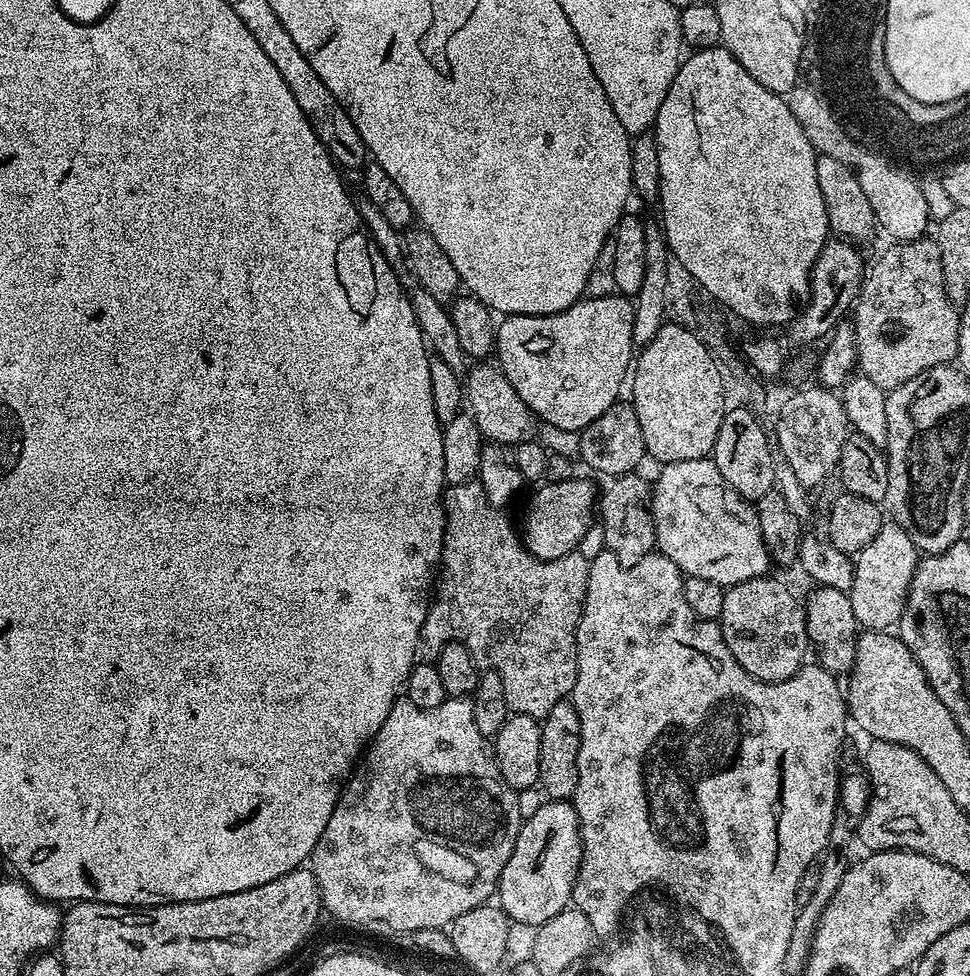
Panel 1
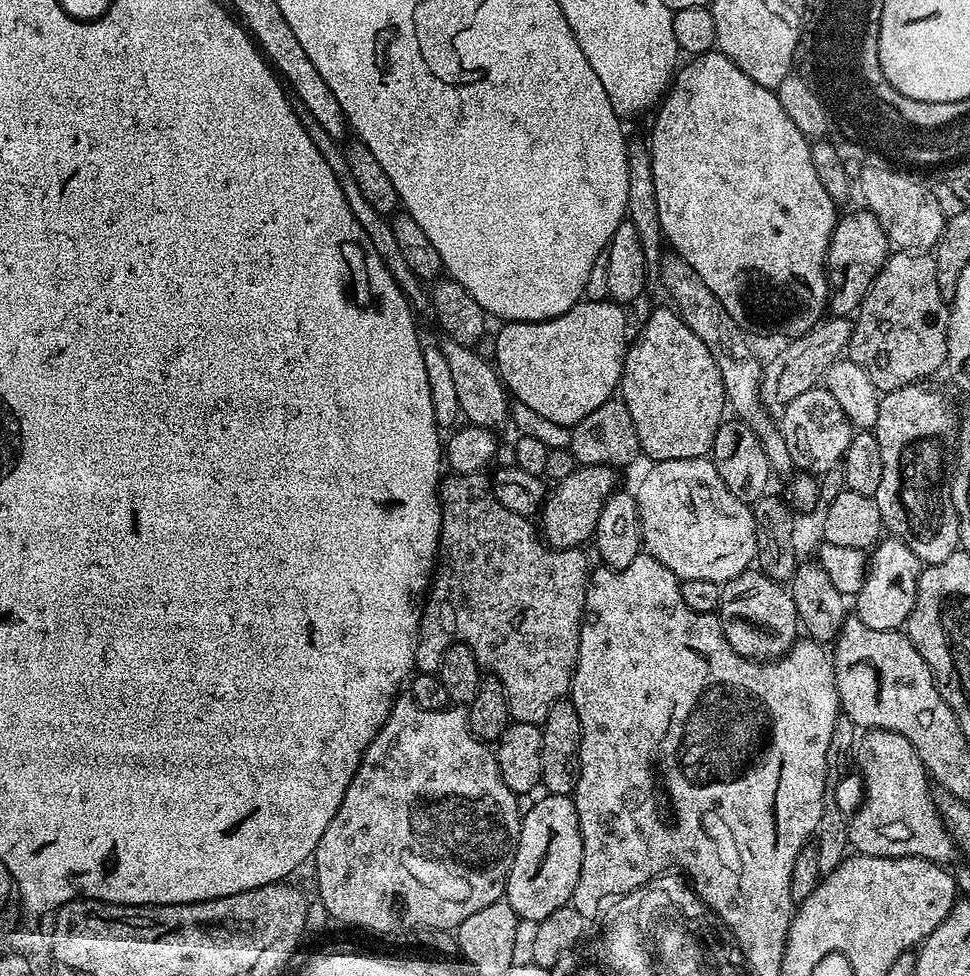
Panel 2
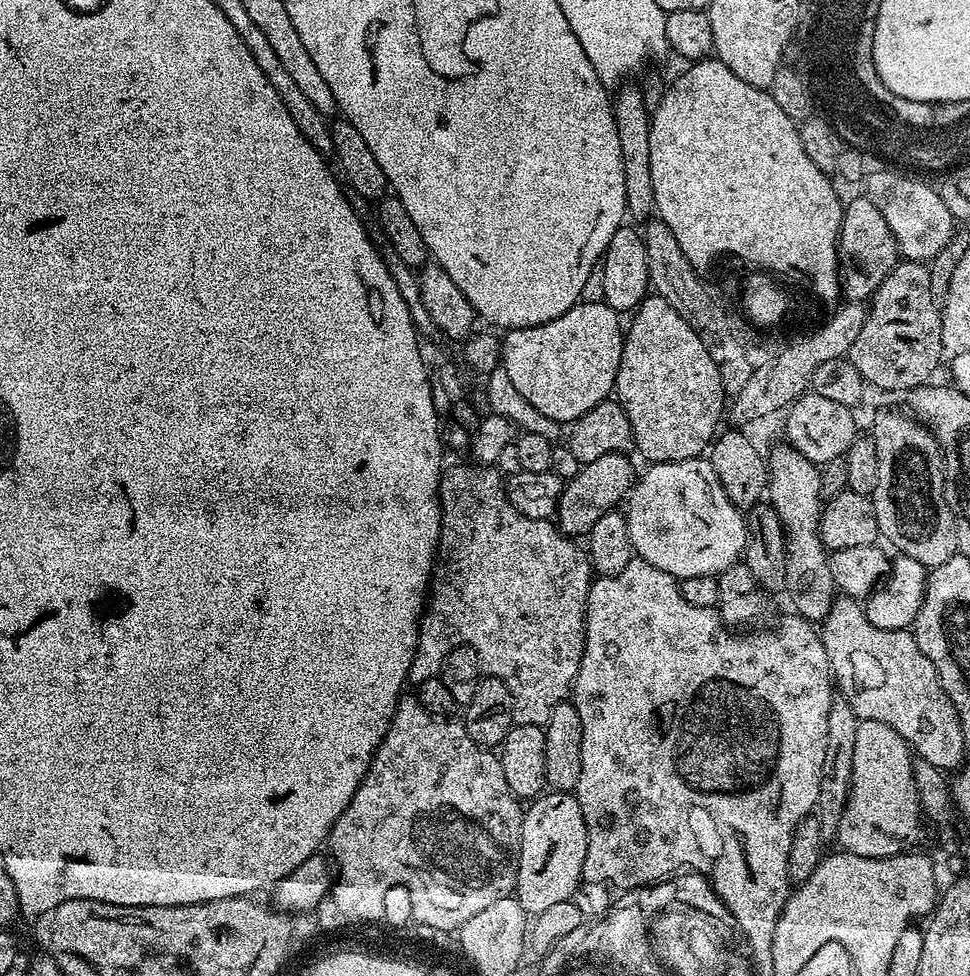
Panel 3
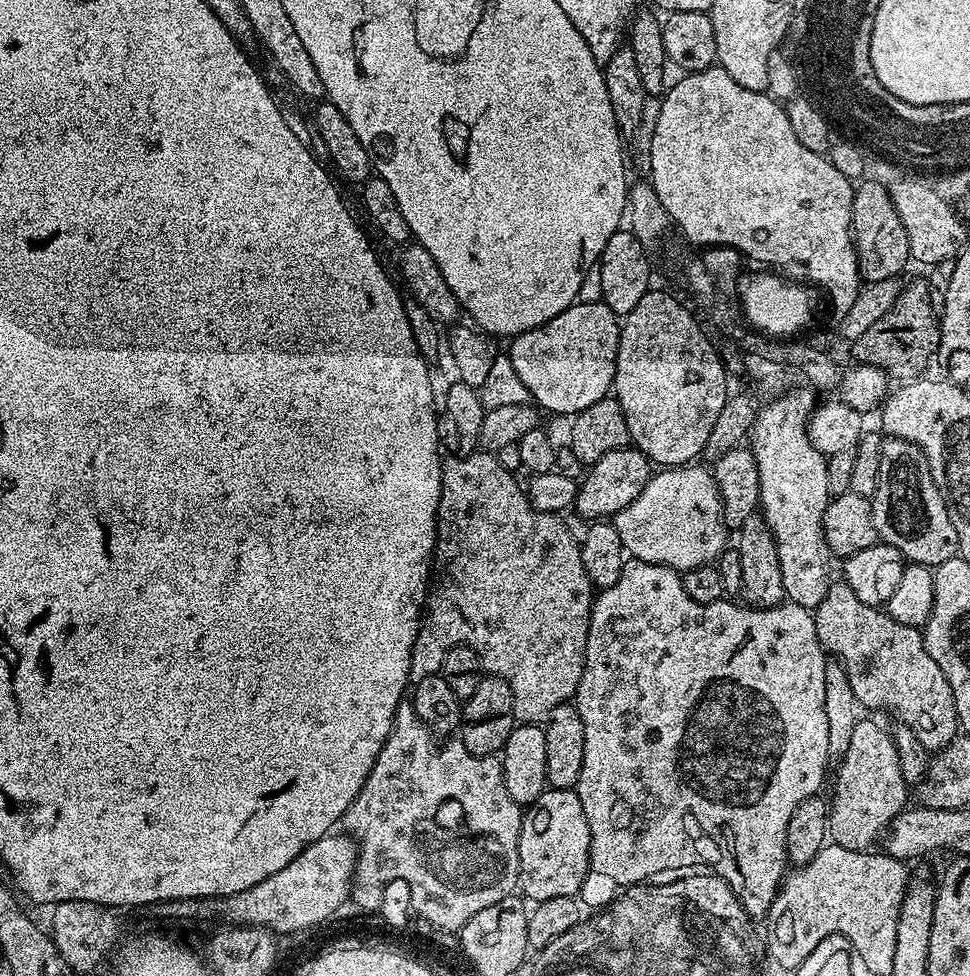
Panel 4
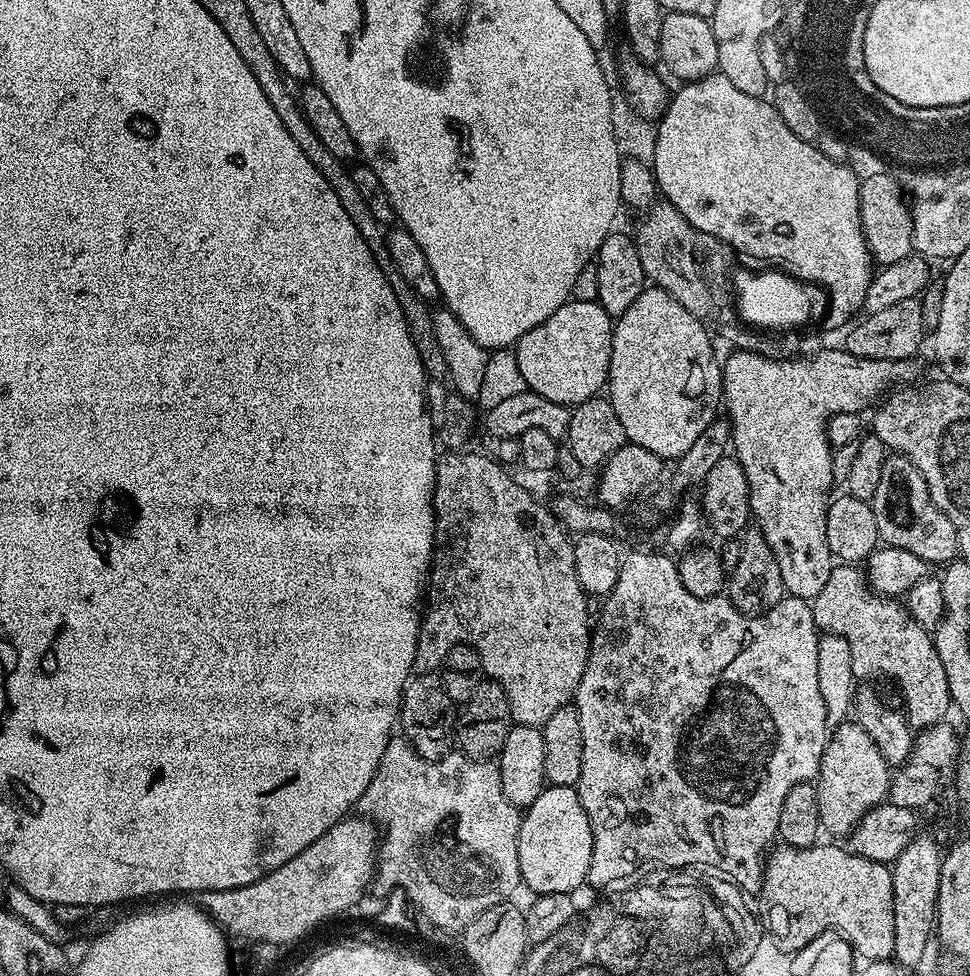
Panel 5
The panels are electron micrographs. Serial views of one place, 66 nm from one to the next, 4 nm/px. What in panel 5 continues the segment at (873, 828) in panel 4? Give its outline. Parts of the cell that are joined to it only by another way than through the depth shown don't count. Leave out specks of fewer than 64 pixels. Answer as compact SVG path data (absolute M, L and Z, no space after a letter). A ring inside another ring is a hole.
M845 722L836 726L828 737L820 763L820 775L814 781L821 829L829 832L832 838L851 836L870 809L889 799L892 775L882 750L874 746L874 738L870 738L860 724Z

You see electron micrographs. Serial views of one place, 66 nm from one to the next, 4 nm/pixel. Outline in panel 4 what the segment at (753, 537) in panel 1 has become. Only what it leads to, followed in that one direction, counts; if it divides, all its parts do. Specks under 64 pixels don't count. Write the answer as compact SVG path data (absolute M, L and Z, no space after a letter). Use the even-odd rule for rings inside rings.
M698 465L655 471L638 498L611 517L610 523L629 557L685 572L713 563L727 547L728 527L723 522L716 480L707 467Z

